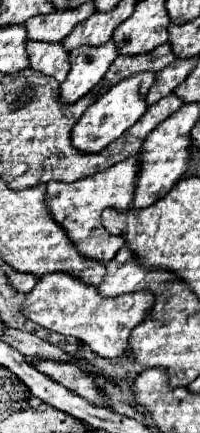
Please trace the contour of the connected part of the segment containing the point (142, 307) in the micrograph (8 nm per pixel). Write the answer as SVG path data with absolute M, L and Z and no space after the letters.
M46 274L46 278L40 278L34 290L26 294L20 312L42 328L80 340L100 358L116 358L124 354L130 332L146 318L152 302L154 298L148 292L104 298L98 294L96 286L86 286L70 274Z

